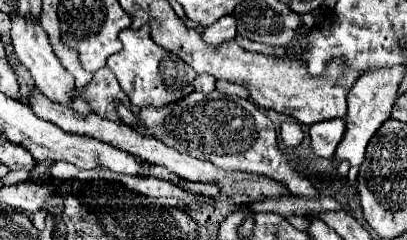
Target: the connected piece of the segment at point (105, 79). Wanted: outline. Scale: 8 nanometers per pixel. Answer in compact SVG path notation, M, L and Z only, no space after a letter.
M102 67L100 71L96 71L92 83L88 83L88 87L84 87L84 91L82 89L76 89L76 91L82 99L86 99L92 105L96 115L100 115L104 119L120 121L116 111L114 111L116 99L122 101L124 105L128 105L128 97L124 95L124 91L120 91L118 81L108 67Z

